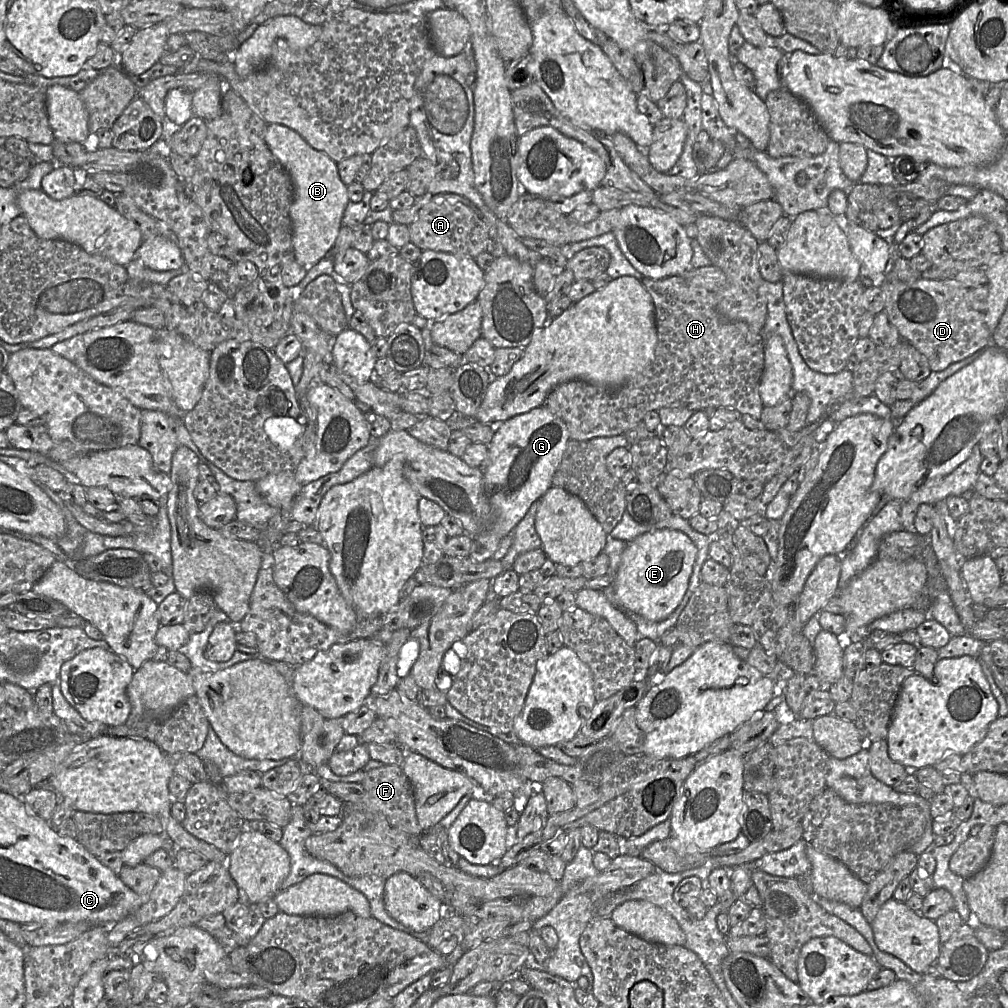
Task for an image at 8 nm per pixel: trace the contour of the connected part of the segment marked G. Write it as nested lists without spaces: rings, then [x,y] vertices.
[[[545,405],[496,426],[488,444],[488,460],[482,468],[491,513],[483,528],[471,536],[474,544],[469,558],[477,562],[492,559],[502,538],[512,535],[530,506],[552,487],[553,476],[561,464],[569,439],[565,423]]]

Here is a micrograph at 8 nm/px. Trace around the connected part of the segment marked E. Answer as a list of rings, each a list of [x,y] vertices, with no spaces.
[[[662,529],[628,542],[621,558],[617,578],[617,598],[630,611],[647,620],[667,619],[681,603],[693,573],[697,547],[683,532]]]

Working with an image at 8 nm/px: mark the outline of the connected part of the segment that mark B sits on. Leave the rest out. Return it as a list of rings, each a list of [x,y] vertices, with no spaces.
[[[269,123],[266,127],[265,142],[272,154],[288,171],[294,186],[294,199],[290,206],[292,243],[295,260],[307,270],[317,264],[333,248],[342,224],[342,217],[349,203],[347,186],[341,181],[337,163],[323,151],[312,148],[293,129],[282,124]]]

